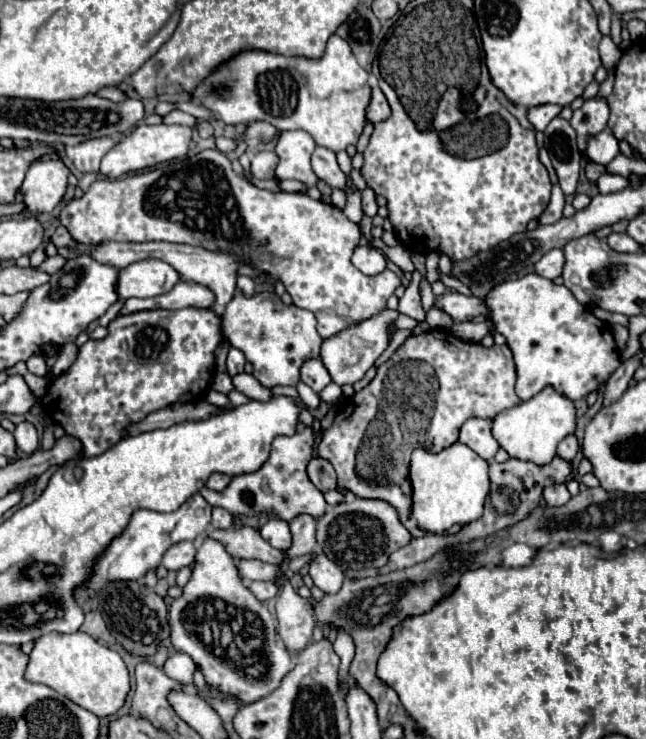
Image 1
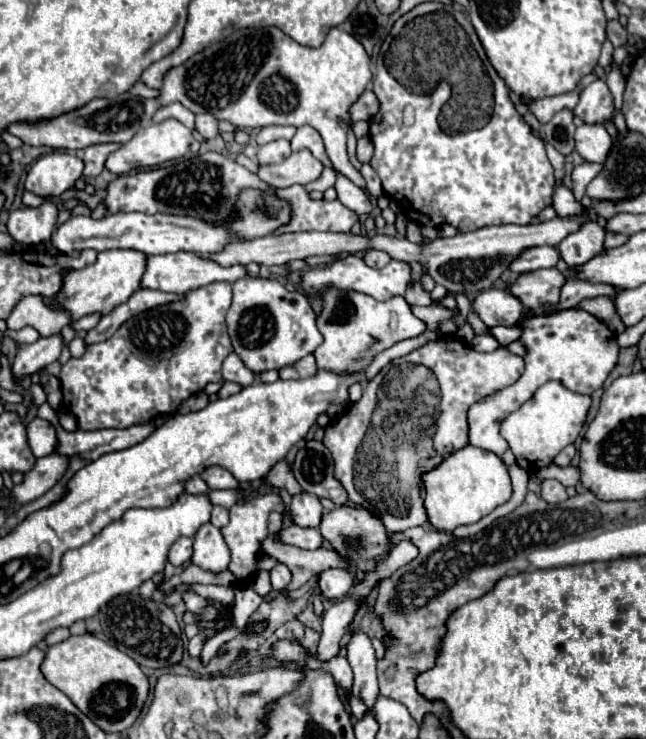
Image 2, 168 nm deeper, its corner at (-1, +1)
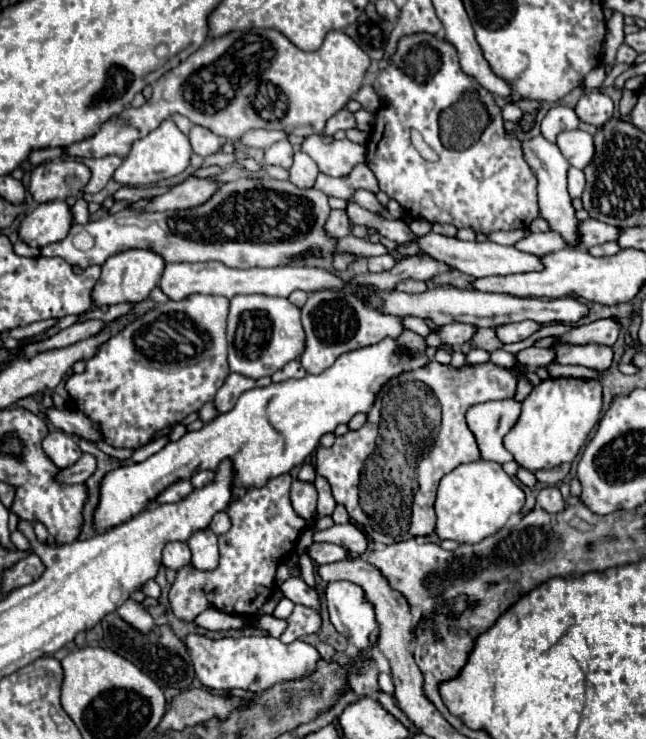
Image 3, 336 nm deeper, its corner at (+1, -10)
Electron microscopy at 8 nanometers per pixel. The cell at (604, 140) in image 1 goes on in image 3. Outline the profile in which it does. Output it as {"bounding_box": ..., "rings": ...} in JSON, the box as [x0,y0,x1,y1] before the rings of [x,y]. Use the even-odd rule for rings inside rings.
{"bounding_box":[556,130,594,168],"rings":[[[582,130],[560,132],[556,136],[556,144],[564,154],[564,158],[576,168],[584,168],[594,156],[594,140],[588,132],[582,132]]]}

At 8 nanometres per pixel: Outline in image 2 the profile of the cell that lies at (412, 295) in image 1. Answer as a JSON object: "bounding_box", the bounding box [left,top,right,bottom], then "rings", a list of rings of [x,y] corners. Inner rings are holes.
{"bounding_box":[404,283,432,305],"rings":[[[410,283],[404,299],[408,301],[408,305],[430,305],[432,303],[430,295],[420,287],[420,283]]]}

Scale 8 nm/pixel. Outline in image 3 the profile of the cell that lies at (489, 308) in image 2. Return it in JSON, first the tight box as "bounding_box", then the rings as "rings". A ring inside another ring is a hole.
{"bounding_box":[498,320,542,344],"rings":[[[524,320],[524,322],[518,322],[518,324],[506,324],[506,328],[498,328],[498,338],[504,342],[504,344],[512,344],[512,342],[520,342],[520,340],[526,340],[528,336],[532,336],[534,332],[538,332],[542,326],[538,322],[532,322],[532,320]]]}

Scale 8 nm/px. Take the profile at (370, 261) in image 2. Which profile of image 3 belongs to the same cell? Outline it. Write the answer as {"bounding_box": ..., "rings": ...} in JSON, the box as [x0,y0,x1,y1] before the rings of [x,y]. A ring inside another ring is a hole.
{"bounding_box":[368,254,396,272],"rings":[[[392,254],[372,256],[372,258],[368,260],[368,270],[370,270],[370,272],[384,272],[384,270],[390,270],[394,264],[396,264],[396,260],[394,260]]]}

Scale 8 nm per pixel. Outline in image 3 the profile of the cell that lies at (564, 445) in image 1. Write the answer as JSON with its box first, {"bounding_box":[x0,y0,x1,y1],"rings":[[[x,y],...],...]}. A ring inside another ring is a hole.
{"bounding_box":[534,464,570,486],"rings":[[[560,464],[556,468],[550,468],[550,470],[536,470],[534,476],[538,482],[546,484],[546,486],[556,486],[560,484],[562,480],[566,480],[566,476],[570,474],[570,464]]]}

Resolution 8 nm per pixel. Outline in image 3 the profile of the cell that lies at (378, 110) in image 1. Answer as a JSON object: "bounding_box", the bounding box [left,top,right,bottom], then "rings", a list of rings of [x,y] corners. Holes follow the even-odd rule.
{"bounding_box":[324,108,356,136],"rings":[[[342,108],[342,110],[336,112],[332,118],[328,118],[326,128],[324,128],[324,134],[326,134],[326,136],[334,136],[338,130],[350,130],[350,128],[356,128],[354,114],[352,114],[350,110]]]}

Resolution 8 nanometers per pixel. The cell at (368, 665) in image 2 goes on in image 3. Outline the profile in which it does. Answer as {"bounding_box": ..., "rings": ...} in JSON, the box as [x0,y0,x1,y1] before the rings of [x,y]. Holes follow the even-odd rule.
{"bounding_box":[326,580,376,650],"rings":[[[336,580],[326,586],[326,606],[334,628],[348,638],[356,650],[370,646],[370,634],[376,632],[376,612],[364,590],[346,580]]]}

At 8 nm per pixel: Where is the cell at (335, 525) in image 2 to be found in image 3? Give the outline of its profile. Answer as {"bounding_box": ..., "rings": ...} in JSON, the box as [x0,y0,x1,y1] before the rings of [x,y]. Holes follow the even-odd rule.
{"bounding_box":[314,524,368,556],"rings":[[[334,524],[328,530],[314,532],[314,542],[332,542],[332,544],[344,546],[346,550],[354,552],[354,556],[364,554],[368,546],[366,536],[354,524]]]}

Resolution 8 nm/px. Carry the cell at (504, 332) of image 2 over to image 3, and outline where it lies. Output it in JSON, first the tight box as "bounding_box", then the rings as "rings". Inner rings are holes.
{"bounding_box":[518,346,556,380],"rings":[[[532,346],[532,348],[518,352],[518,360],[522,360],[522,364],[526,364],[530,372],[536,372],[544,380],[548,376],[548,366],[556,360],[556,354],[550,348]]]}

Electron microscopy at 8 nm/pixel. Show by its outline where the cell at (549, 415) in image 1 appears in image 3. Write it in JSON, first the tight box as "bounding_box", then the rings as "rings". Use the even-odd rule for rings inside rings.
{"bounding_box":[504,378,602,470],"rings":[[[546,378],[522,402],[522,414],[516,426],[506,434],[504,444],[514,454],[514,460],[526,470],[548,470],[562,462],[572,462],[584,446],[590,430],[598,424],[602,412],[602,382],[582,378]]]}

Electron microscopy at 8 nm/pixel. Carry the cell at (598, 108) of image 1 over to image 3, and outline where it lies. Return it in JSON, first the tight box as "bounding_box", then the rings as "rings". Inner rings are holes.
{"bounding_box":[576,92,614,126],"rings":[[[586,92],[576,104],[576,114],[582,122],[602,126],[610,116],[614,116],[614,102],[604,92]]]}

